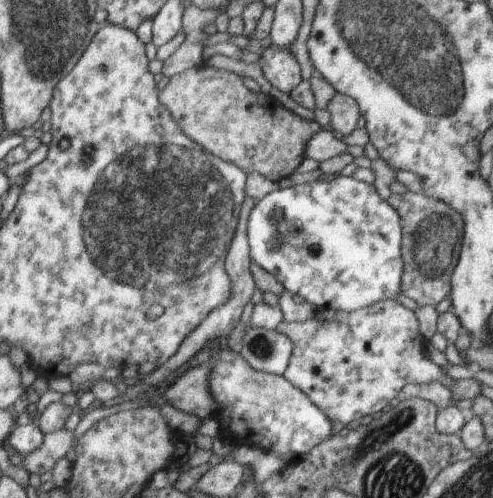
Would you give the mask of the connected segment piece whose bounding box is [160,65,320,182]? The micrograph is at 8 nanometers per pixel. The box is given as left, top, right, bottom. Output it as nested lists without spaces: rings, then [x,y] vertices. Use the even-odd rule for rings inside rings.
[[[207,65],[171,77],[160,92],[160,99],[188,138],[220,159],[227,159],[248,173],[258,172],[272,182],[279,182],[302,164],[298,160],[304,158],[308,140],[320,131],[320,124],[302,120],[269,94],[254,94],[244,86],[241,76]]]

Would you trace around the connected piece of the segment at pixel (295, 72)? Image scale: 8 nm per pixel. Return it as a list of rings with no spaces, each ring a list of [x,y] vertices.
[[[273,46],[262,54],[257,63],[268,82],[280,92],[291,93],[303,80],[295,56],[286,49]]]

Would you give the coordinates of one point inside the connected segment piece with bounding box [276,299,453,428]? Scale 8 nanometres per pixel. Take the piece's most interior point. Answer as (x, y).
(350, 365)

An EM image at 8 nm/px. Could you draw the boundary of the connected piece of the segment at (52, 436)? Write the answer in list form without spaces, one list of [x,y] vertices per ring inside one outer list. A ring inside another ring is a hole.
[[[65,428],[43,436],[43,444],[28,455],[20,467],[28,471],[30,476],[39,477],[55,468],[55,465],[71,450],[74,444],[72,431]]]

